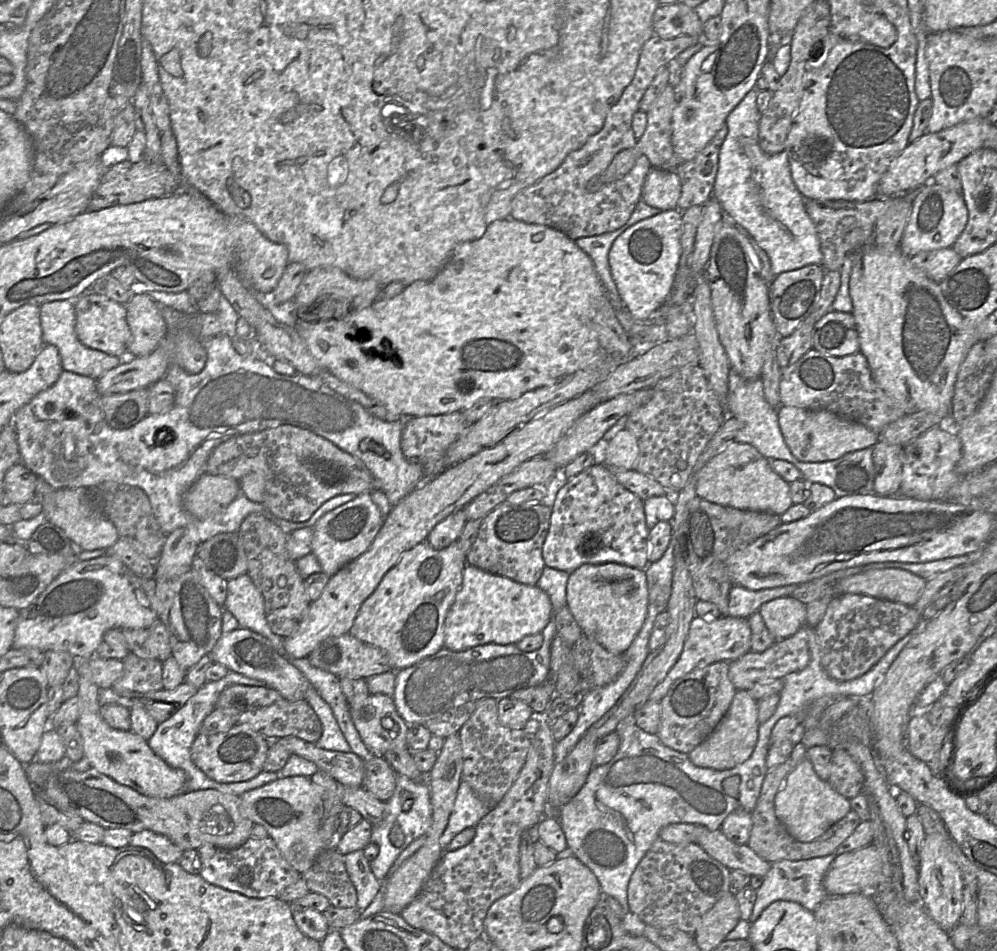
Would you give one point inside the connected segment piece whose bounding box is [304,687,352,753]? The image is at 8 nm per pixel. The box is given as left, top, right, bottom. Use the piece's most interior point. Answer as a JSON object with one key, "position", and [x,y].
{"position":[332,738]}

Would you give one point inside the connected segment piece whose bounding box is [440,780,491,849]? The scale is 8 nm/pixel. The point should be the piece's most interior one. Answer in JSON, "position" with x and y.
{"position":[469,810]}

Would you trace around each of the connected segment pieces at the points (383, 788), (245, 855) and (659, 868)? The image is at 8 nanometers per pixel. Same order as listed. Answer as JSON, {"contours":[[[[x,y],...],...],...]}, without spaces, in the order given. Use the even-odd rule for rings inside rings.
{"contours":[[[[372,755],[365,760],[363,787],[379,800],[386,802],[395,791],[398,773],[380,755]]],[[[270,837],[249,838],[234,849],[204,845],[197,851],[202,864],[200,875],[206,882],[249,898],[278,898],[286,887],[301,878],[301,874],[285,860]]],[[[657,839],[646,852],[628,885],[629,910],[647,925],[656,927],[674,926],[694,935],[703,915],[726,893],[732,891],[731,870],[711,857],[697,843],[670,843]]]]}

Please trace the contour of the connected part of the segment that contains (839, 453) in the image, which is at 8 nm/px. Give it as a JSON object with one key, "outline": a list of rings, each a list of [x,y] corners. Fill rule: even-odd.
{"outline":[[[781,405],[778,408],[778,423],[787,447],[801,462],[836,460],[849,452],[873,448],[878,442],[878,433],[856,421],[825,410],[807,410]]]}

